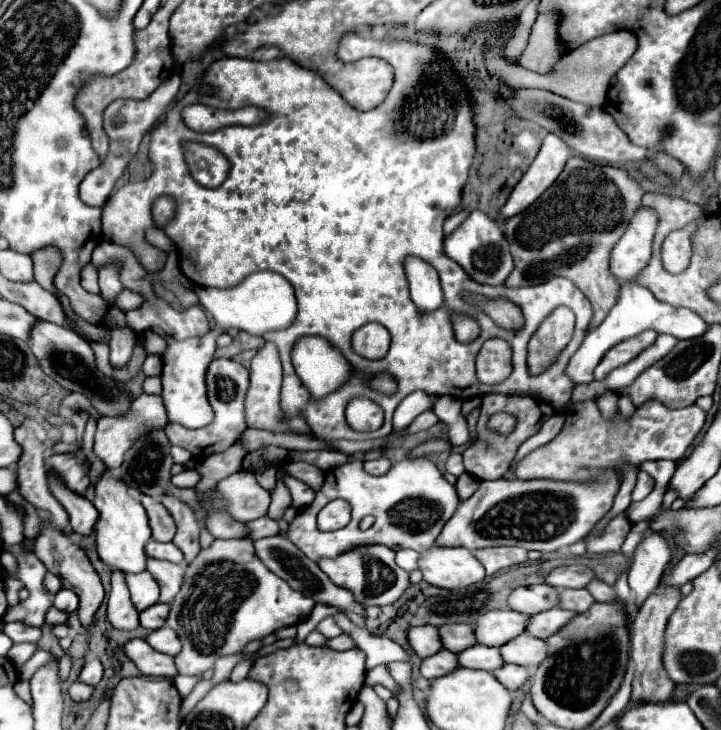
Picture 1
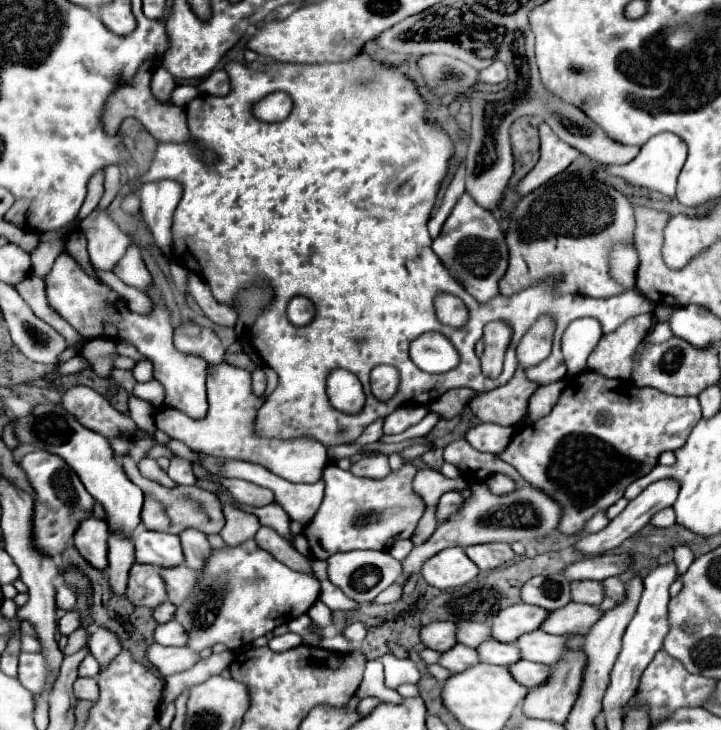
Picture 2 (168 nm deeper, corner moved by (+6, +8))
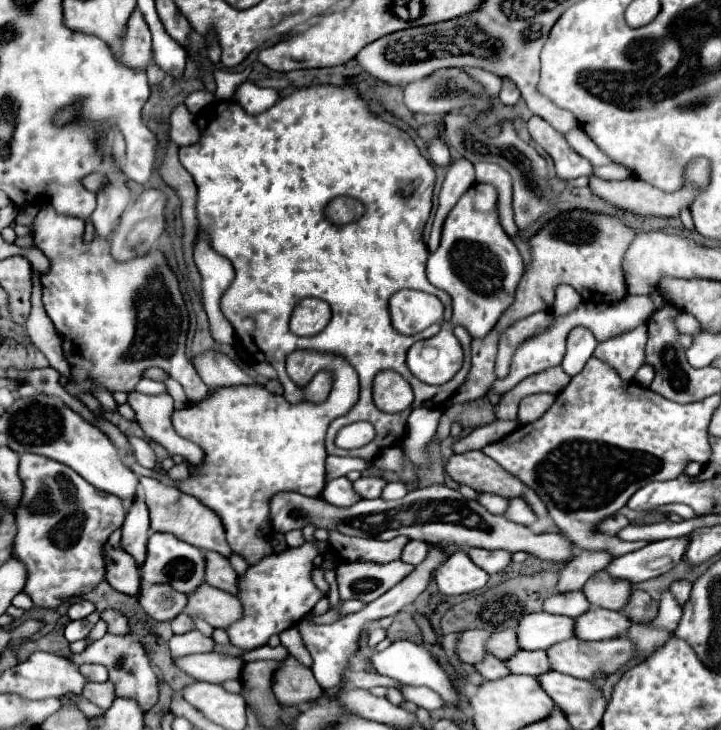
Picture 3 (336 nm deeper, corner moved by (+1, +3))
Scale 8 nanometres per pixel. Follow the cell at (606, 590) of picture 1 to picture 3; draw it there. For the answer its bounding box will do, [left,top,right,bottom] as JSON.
[622,590,656,624]

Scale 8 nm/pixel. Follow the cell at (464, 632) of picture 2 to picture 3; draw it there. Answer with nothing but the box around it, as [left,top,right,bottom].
[488,632,522,660]

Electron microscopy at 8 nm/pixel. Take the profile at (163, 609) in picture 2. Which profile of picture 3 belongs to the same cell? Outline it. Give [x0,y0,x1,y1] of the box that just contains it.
[172,614,194,634]

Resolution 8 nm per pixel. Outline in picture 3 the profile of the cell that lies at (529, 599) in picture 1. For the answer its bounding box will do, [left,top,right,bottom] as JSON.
[544,592,590,618]

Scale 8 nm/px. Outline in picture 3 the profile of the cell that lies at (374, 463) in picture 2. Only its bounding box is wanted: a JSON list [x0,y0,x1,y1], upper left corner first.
[352,476,386,498]

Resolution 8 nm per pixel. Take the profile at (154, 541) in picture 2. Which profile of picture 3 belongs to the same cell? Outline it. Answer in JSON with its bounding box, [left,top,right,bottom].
[142,534,206,594]

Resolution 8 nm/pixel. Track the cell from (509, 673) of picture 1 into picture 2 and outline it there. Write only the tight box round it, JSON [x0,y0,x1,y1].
[507,661,549,689]

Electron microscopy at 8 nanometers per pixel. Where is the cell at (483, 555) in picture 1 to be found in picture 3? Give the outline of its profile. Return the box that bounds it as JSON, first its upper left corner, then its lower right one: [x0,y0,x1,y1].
[468,548,512,574]

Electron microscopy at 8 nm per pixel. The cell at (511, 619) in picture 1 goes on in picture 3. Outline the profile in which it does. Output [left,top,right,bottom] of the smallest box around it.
[516,612,576,650]

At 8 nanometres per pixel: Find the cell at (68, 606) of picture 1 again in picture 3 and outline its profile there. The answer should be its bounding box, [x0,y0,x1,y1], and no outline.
[68,600,96,620]

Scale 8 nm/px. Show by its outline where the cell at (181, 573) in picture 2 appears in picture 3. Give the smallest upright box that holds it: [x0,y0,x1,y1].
[186,584,244,630]

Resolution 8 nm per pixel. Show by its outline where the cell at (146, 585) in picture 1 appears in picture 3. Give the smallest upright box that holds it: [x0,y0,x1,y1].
[138,584,188,622]

